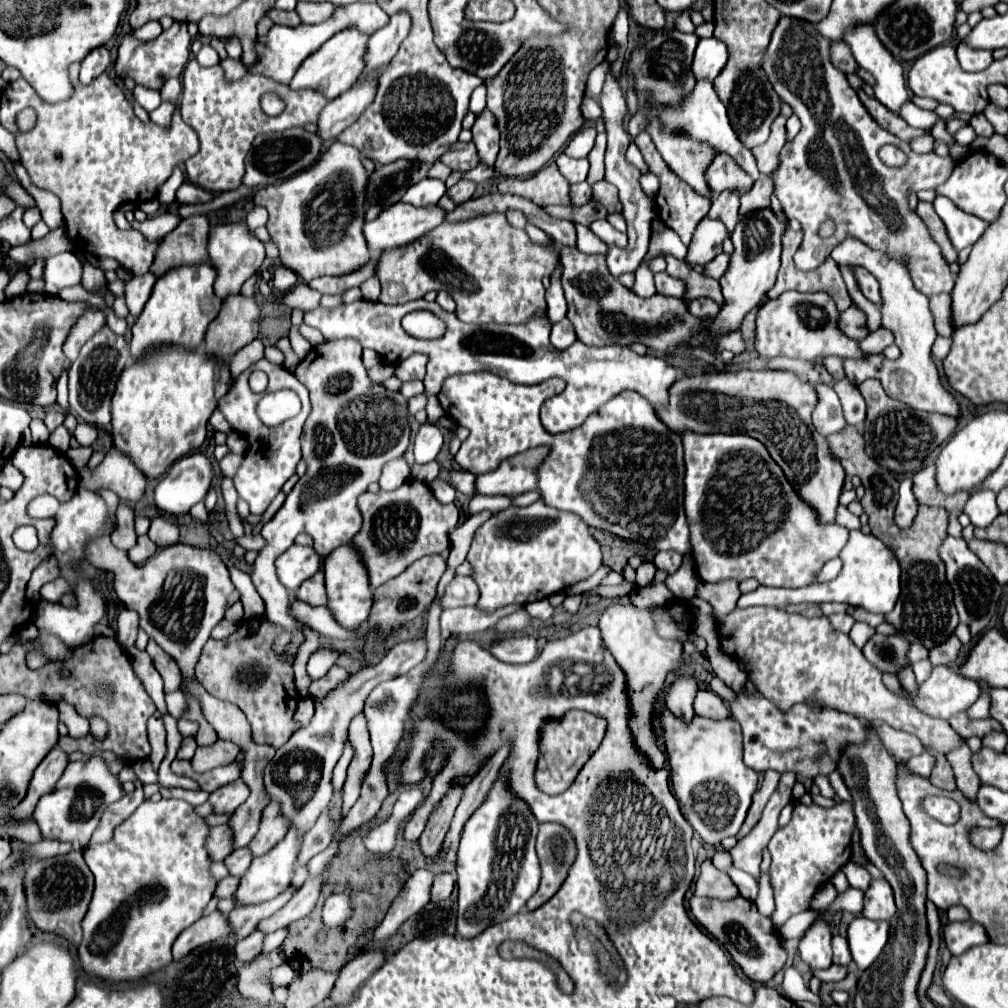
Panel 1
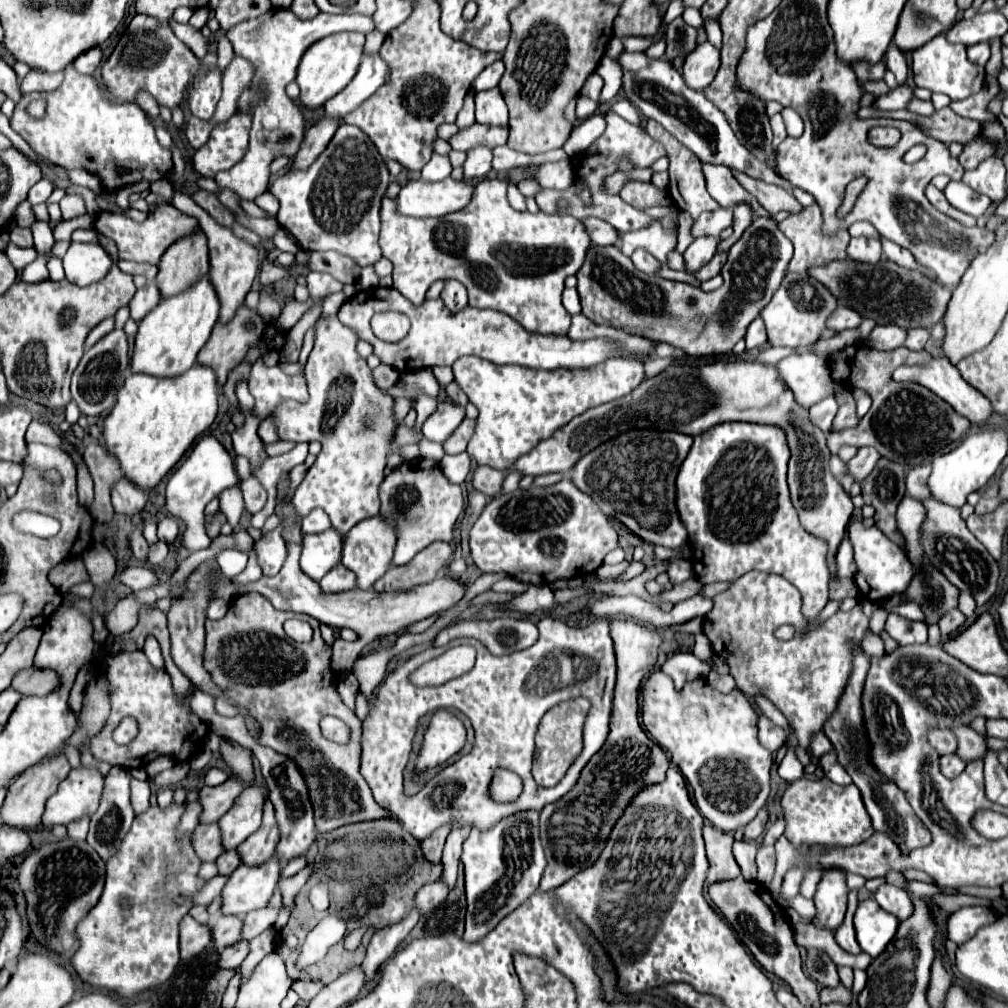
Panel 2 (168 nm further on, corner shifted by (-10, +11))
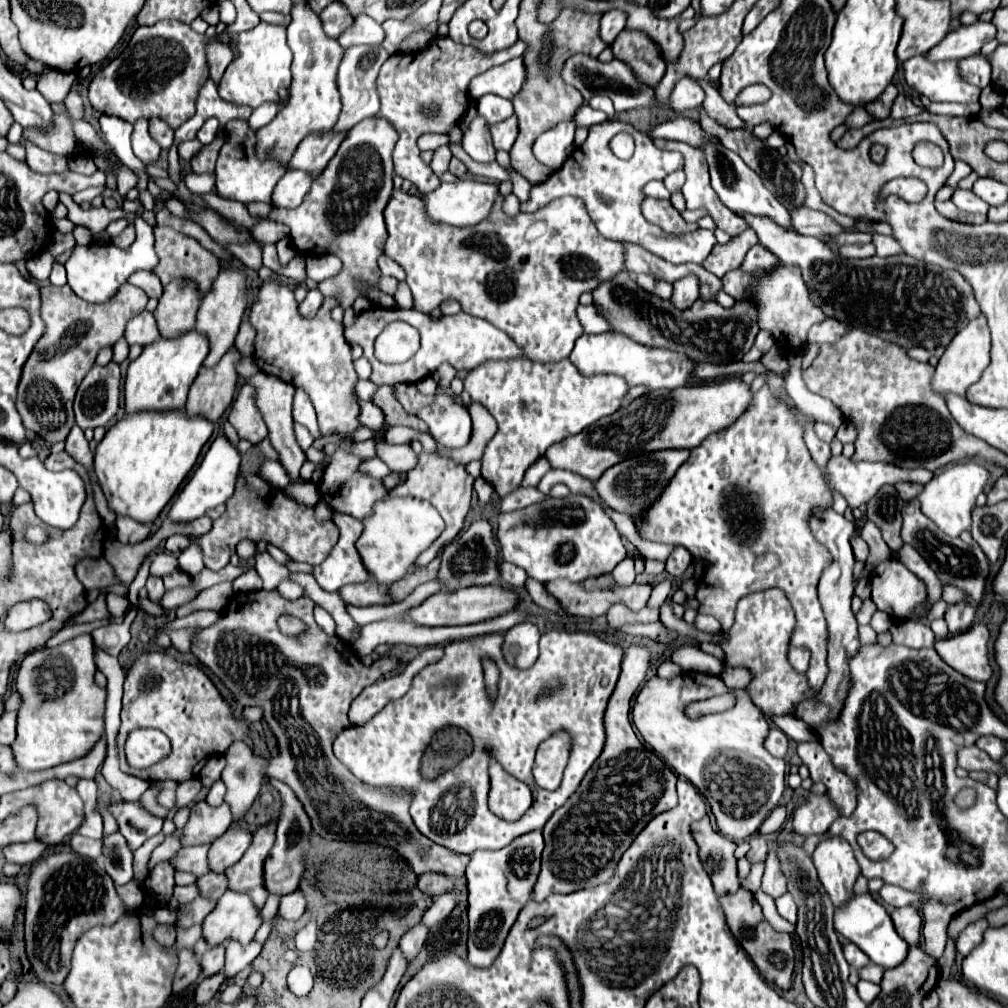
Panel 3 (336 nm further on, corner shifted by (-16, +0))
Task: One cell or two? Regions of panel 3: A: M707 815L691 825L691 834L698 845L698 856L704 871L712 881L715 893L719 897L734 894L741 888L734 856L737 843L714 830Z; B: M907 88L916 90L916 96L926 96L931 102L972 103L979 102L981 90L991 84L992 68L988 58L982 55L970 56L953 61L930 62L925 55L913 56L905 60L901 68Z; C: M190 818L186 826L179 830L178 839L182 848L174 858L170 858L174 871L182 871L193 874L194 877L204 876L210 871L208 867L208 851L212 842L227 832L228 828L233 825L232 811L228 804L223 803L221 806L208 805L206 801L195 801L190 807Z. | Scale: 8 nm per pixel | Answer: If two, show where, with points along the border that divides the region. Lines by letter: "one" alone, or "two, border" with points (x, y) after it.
A: one
B: two, border (956, 62), (959, 75), (967, 83), (976, 86), (980, 90)
C: two, border (210, 845), (208, 843), (201, 843), (182, 847)

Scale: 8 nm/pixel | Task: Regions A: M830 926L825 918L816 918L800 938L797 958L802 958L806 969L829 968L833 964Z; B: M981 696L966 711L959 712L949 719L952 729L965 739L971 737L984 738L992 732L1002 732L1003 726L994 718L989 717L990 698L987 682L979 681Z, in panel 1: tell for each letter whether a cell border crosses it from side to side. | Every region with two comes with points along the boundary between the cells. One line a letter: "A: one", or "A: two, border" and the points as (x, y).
A: one
B: two, border (966, 711), (971, 718), (989, 717)

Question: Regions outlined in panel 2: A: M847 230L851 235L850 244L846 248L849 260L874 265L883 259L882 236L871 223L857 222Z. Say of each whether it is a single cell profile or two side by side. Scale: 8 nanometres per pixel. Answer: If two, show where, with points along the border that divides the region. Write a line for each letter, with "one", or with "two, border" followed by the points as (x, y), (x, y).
A: two, border (851, 238), (865, 236), (880, 240)

